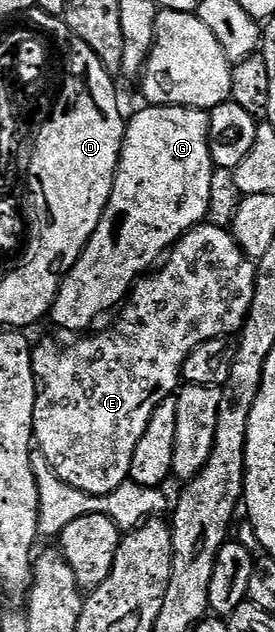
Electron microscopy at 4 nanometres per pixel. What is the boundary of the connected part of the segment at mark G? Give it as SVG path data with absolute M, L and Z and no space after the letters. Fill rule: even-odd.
M148 105L143 108L127 118L124 145L120 148L120 162L106 211L78 263L74 263L72 270L62 278L56 302L52 305L50 321L60 329L76 333L72 335L91 330L91 325L103 313L123 306L141 276L147 274L195 225L205 224L207 217L204 216L212 205L214 166L208 142L209 114L203 109L188 109L185 105Z

